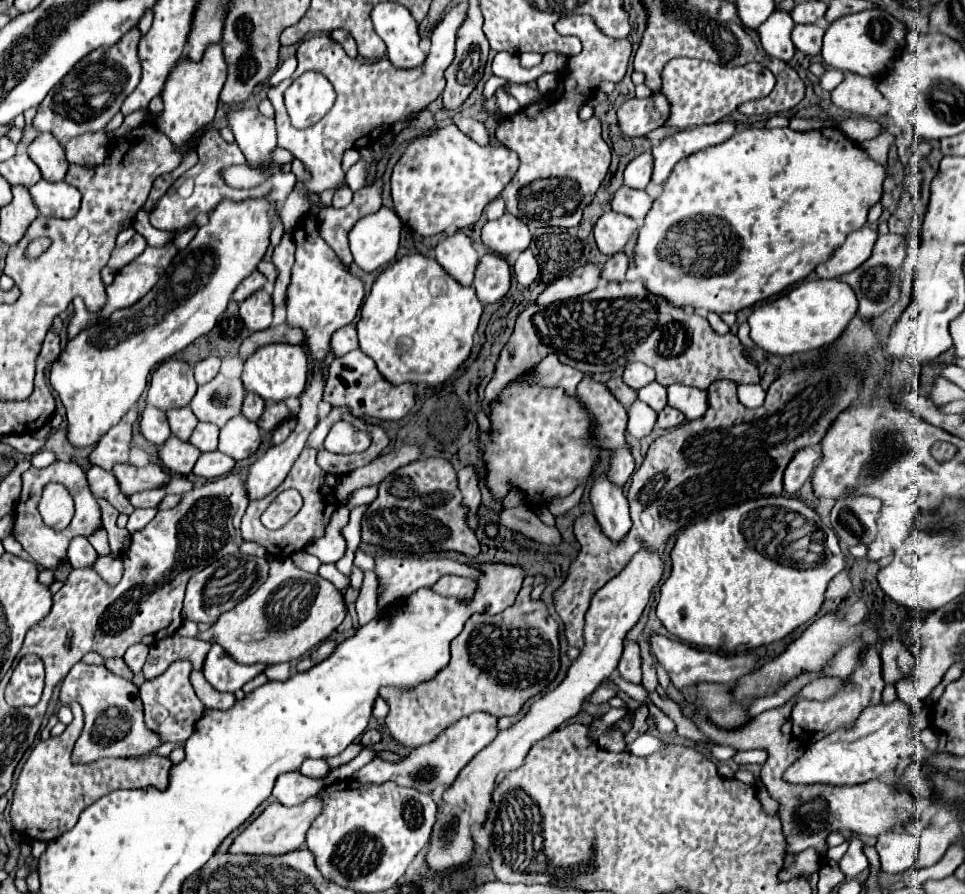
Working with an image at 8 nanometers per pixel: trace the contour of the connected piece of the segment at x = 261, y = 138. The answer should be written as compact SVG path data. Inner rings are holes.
M246 106L228 112L226 120L248 162L270 164L270 154L276 148L274 120L262 116L258 108Z

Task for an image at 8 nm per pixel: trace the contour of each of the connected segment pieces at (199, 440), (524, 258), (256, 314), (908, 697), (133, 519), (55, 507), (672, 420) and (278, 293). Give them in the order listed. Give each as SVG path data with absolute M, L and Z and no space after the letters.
M210 422L198 424L190 436L190 444L194 444L200 452L212 452L218 446L218 426L212 426Z
M530 248L518 256L514 264L514 276L522 286L530 286L538 278L538 262Z
M264 288L240 302L240 319L250 332L266 330L272 324L272 298Z
M904 678L904 680L898 682L896 692L898 692L898 698L900 698L902 702L908 702L916 712L924 708L924 700L918 698L918 694L916 694L916 690L914 690L914 686L912 686L912 682L910 682L908 678Z
M136 508L134 512L132 512L132 516L130 516L130 520L128 520L128 524L126 524L126 528L130 530L130 532L136 532L136 530L140 530L140 528L144 528L158 513L157 508L147 508L147 509L139 509Z
M48 484L40 500L40 514L50 528L64 530L74 516L74 502L62 484Z
M666 406L664 410L658 412L658 426L660 428L674 428L674 426L682 424L684 420L686 420L686 416L672 406Z
M284 234L282 242L274 248L272 254L272 262L278 268L278 278L276 278L276 286L272 292L274 298L274 306L282 306L286 302L286 290L288 290L288 282L290 282L290 274L292 274L292 266L294 266L294 238L290 234Z

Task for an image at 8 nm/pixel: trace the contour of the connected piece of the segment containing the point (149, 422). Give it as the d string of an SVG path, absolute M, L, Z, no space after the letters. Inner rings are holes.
M146 406L142 416L140 416L140 432L144 434L146 440L150 440L152 444L160 446L166 442L166 438L172 434L166 414L154 406Z

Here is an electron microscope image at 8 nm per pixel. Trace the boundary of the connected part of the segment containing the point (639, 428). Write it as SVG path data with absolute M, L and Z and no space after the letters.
M636 400L636 402L628 408L628 432L630 432L634 438L644 438L644 436L648 436L648 434L652 432L654 424L656 424L656 412L654 412L648 404Z

